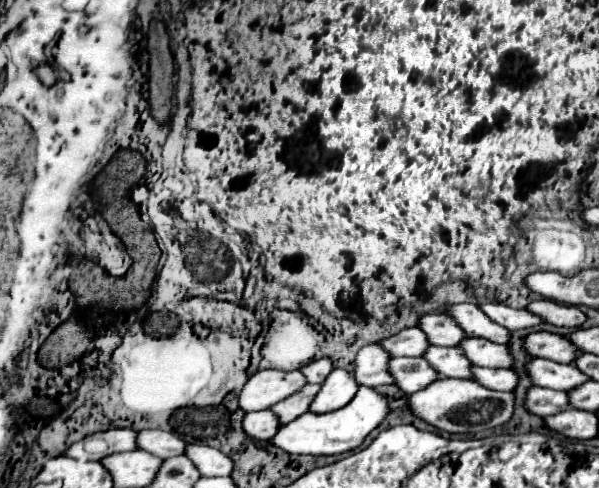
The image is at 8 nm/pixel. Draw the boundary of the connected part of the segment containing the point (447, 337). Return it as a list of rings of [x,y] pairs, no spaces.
[[[428,313],[420,319],[418,327],[422,327],[422,331],[430,337],[430,341],[434,341],[434,345],[454,347],[468,339],[466,331],[448,313]]]

